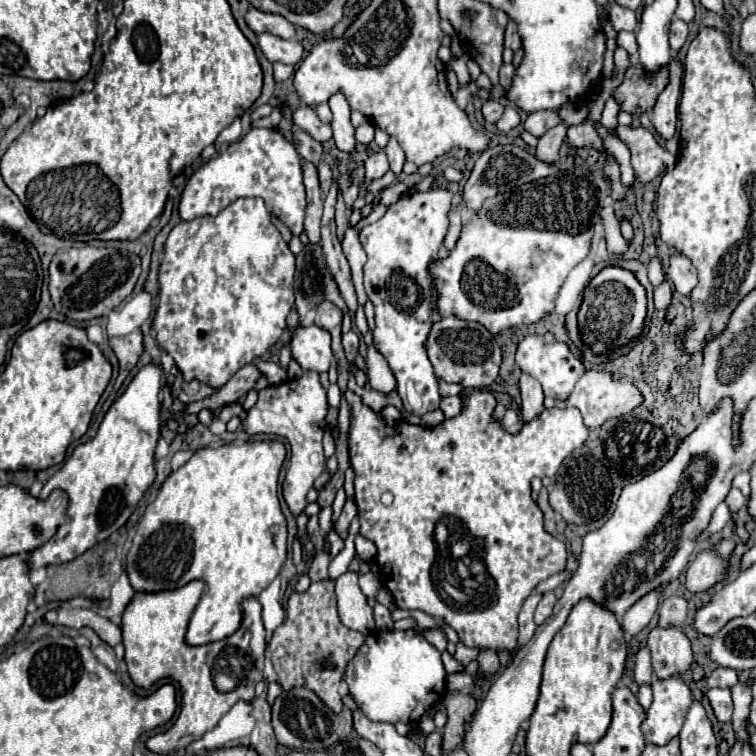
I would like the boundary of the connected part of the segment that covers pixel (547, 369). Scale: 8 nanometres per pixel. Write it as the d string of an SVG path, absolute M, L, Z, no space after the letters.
M544 334L544 336L526 336L520 344L518 344L518 352L516 352L516 362L520 366L520 370L524 374L530 374L532 378L536 378L546 396L554 396L554 398L568 398L568 394L572 392L576 380L584 374L584 366L582 360L578 360L570 348L562 342L556 342L552 338L552 334Z

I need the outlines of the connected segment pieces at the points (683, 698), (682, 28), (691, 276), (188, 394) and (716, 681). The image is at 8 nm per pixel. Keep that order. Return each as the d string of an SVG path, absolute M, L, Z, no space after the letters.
M680 676L652 682L652 692L654 700L646 710L642 732L646 742L662 746L682 730L688 706L692 704L692 692L680 680Z
M674 18L672 26L670 26L670 48L672 48L672 52L678 52L682 48L682 44L686 42L686 36L688 36L686 22Z
M672 254L668 260L668 278L680 294L690 294L696 286L696 268L682 254Z
M180 380L180 390L178 390L178 398L182 404L188 404L188 402L194 402L194 400L204 400L206 396L212 396L218 388L212 388L208 384L202 384L202 382L196 382L192 380L190 384L186 384L184 380Z
M718 666L710 676L708 676L708 686L714 688L732 688L738 682L738 672L732 668L722 668Z

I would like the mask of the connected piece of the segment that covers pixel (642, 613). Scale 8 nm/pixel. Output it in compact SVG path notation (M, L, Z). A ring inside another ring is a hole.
M660 584L658 588L646 592L622 618L622 628L630 634L638 634L642 628L646 628L650 624L650 620L654 618L656 610L658 610L658 602L662 592L666 590L666 584Z

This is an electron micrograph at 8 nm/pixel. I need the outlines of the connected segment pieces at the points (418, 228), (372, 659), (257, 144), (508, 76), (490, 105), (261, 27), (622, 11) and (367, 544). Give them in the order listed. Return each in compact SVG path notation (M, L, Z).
M446 190L404 194L396 204L388 206L386 214L378 222L368 224L360 230L360 242L368 256L364 264L364 288L366 288L368 300L374 304L374 310L376 310L374 346L388 360L398 380L398 396L402 398L404 408L416 416L422 416L438 408L440 404L436 374L432 370L432 364L428 362L428 356L424 350L424 338L428 336L428 330L432 328L432 324L440 320L440 314L436 310L436 290L428 274L428 264L430 260L438 258L438 246L442 244L448 228L446 212L450 210L450 204L452 204L452 194Z
M374 630L372 634L368 634L366 642L348 662L344 680L348 684L350 696L370 720L392 722L392 724L406 722L418 726L420 718L430 710L432 702L436 704L442 698L438 690L446 690L446 670L442 666L440 652L416 630Z
M252 128L242 140L228 146L226 152L208 160L202 168L198 168L180 200L180 218L194 220L202 216L216 216L220 210L236 202L238 198L260 196L266 202L270 214L280 218L292 234L300 234L304 222L304 206L306 194L302 184L302 168L300 156L294 146L282 136L280 130Z
M504 64L500 68L500 86L504 88L504 92L508 92L508 88L512 84L512 78L514 78L514 72L516 72L516 68L512 64Z
M490 98L482 104L482 116L486 122L494 124L496 120L499 120L504 112L504 107L499 103L498 100Z
M250 8L248 14L246 14L246 24L256 34L270 32L270 34L276 34L276 36L280 36L284 40L294 38L294 24L290 24L280 14L272 14L272 12L262 12L258 8Z
M612 4L608 18L610 18L610 22L612 22L612 26L614 26L616 32L620 32L620 30L634 32L636 26L638 26L638 18L636 18L636 14L634 14L632 10L628 10L628 8L618 6L618 4Z
M360 534L356 536L356 554L360 556L360 558L364 558L364 560L368 560L368 562L372 562L374 560L374 556L376 556L376 546L370 542L370 540L366 540L366 538L362 538Z

